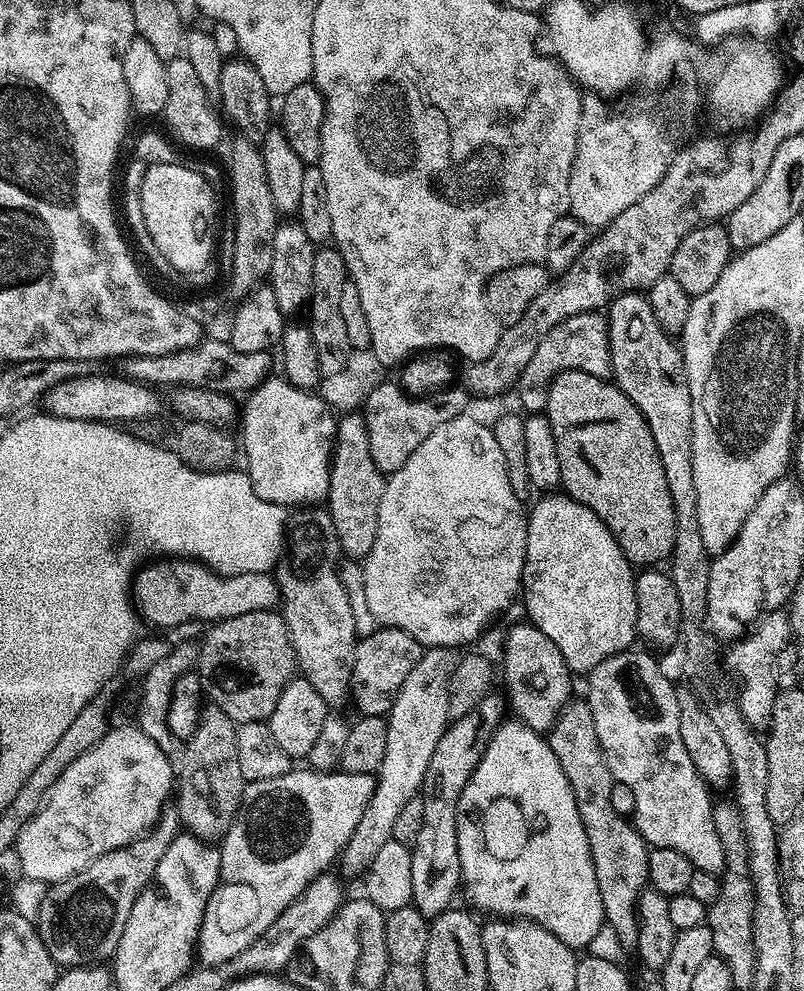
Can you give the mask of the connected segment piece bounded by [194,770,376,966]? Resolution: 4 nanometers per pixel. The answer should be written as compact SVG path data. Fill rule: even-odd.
M293 770L278 778L254 780L245 787L236 816L223 836L220 850L220 880L204 907L200 933L194 941L194 956L201 965L224 964L234 954L242 954L308 888L308 883L325 873L341 855L362 818L362 810L376 789L373 774L350 774L343 770L317 772Z

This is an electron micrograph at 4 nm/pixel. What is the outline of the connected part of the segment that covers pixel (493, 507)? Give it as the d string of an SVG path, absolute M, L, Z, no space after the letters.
M465 414L458 418L450 418L450 422L442 422L442 426L438 426L438 430L434 430L434 434L430 434L430 438L426 438L426 442L422 442L422 446L418 446L418 450L414 450L414 454L410 454L410 458L406 458L406 462L402 462L402 466L397 472L391 473L384 481L384 493L380 499L378 506L378 538L374 538L374 546L370 550L370 554L363 561L364 569L364 585L366 586L366 602L370 606L370 614L374 614L377 625L386 628L401 628L406 630L406 634L410 634L410 638L414 638L424 648L455 648L463 649L463 644L468 644L471 640L476 640L484 632L484 627L495 618L499 612L504 612L512 604L512 599L517 599L518 593L522 588L524 579L524 559L526 558L526 534L528 533L528 518L526 515L525 505L518 498L514 498L514 490L510 486L510 478L506 470L506 458L502 458L502 450L498 447L498 441L494 439L491 427L487 423L483 424L480 420L475 420L471 414Z

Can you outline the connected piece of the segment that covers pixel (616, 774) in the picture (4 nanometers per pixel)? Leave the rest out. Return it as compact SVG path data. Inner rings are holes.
M636 651L614 654L586 676L586 703L594 714L594 730L598 730L598 742L604 751L606 766L613 781L619 787L621 784L622 787L628 788L629 794L632 795L632 804L636 807L636 831L640 833L645 844L652 848L678 850L678 854L682 854L691 862L693 869L719 877L724 871L724 859L722 842L718 842L718 833L714 830L714 796L698 774L698 770L694 770L694 762L690 762L686 746L682 746L677 685L672 685L671 678L660 669L660 664L652 657L655 655L651 651Z

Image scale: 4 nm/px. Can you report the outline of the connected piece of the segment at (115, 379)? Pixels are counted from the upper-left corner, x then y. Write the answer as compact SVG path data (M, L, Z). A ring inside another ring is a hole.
M89 374L75 380L63 380L42 397L43 411L50 416L70 418L71 420L89 420L103 424L123 425L123 420L144 420L147 416L156 416L160 412L161 393L155 387L127 380L125 376L95 376Z

